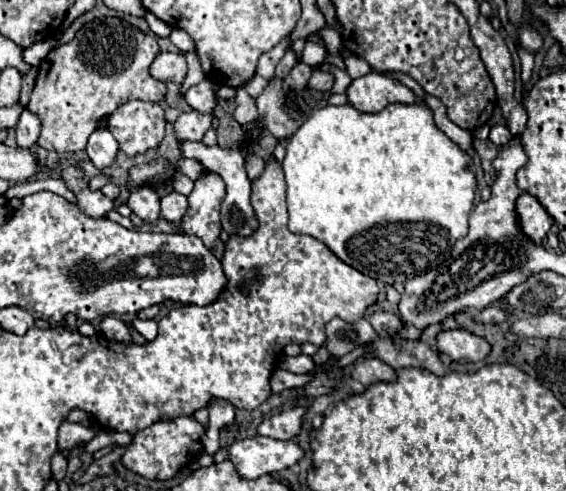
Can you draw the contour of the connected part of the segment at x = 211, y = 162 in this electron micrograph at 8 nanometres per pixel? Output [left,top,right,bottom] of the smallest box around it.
[178,140,256,236]

